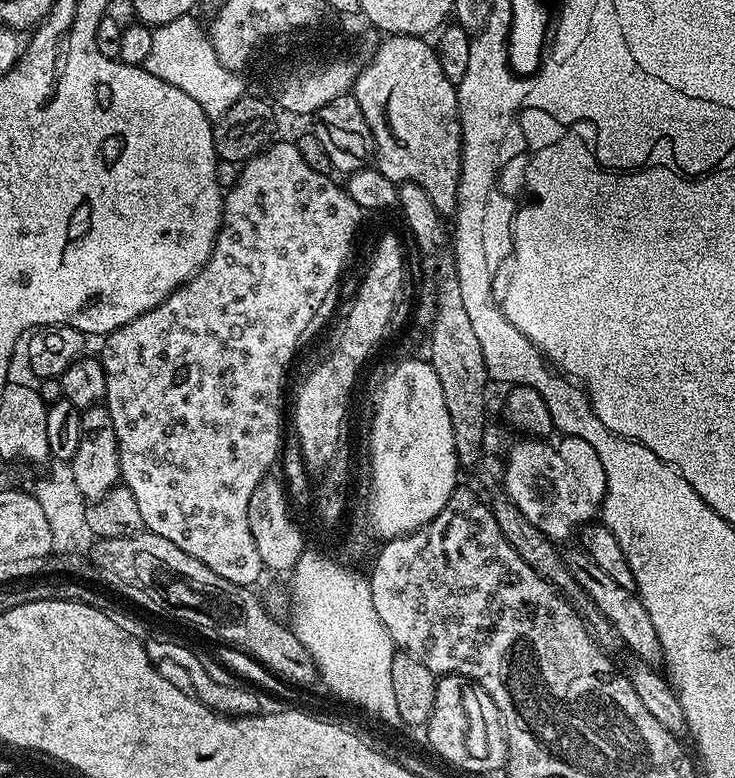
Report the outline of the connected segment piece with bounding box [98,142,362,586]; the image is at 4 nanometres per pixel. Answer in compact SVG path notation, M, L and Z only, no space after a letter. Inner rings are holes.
M269 143L258 156L244 161L238 182L227 189L224 196L224 213L220 219L220 229L212 247L210 258L203 268L197 270L178 290L170 293L154 310L126 322L118 330L103 337L104 349L98 352L98 359L106 374L106 407L114 422L114 434L118 434L118 454L120 455L120 479L123 487L134 494L138 501L138 511L142 514L145 529L166 542L174 542L178 550L186 550L190 558L198 558L214 574L226 578L226 582L255 585L262 573L258 550L254 538L250 535L250 524L246 518L246 506L250 506L250 494L254 486L262 482L264 476L273 471L272 463L280 452L280 431L286 428L286 404L284 408L284 379L288 376L288 367L296 356L296 347L304 336L304 331L312 324L316 311L324 304L324 299L332 292L332 287L340 280L344 272L344 263L352 252L352 243L356 240L356 231L360 228L362 209L354 198L350 198L347 187L335 184L331 175L310 170L302 154L298 154L295 143Z

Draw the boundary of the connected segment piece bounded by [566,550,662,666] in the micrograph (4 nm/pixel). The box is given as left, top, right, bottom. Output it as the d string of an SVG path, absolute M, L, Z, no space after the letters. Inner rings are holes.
M584 550L577 551L566 556L568 569L574 582L578 582L578 586L582 586L582 590L594 602L594 606L598 606L598 610L606 618L606 622L610 622L610 626L614 626L619 643L625 644L633 652L631 655L635 659L653 666L659 665L662 660L660 643L654 634L654 622L650 622L650 614L646 614L646 606L642 606L640 597L635 592L618 586L600 567L594 566L594 562Z

